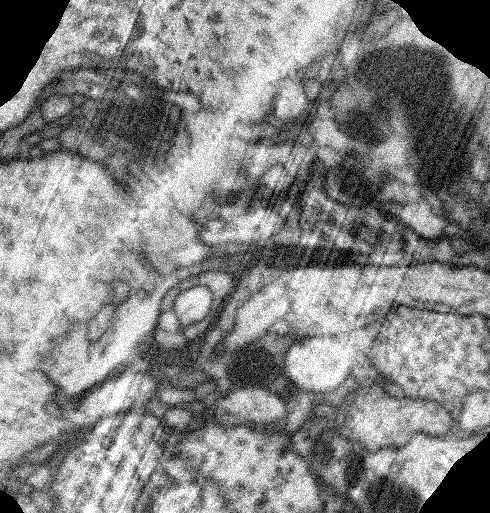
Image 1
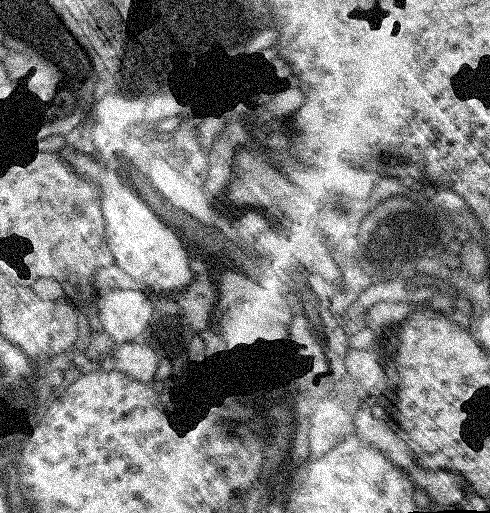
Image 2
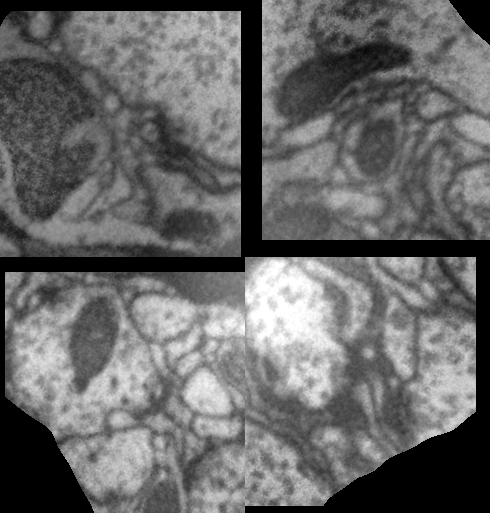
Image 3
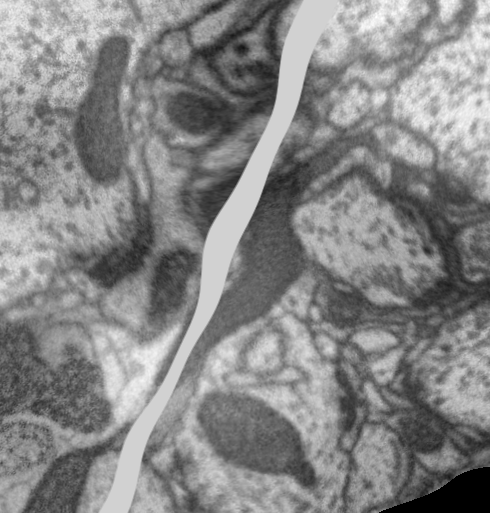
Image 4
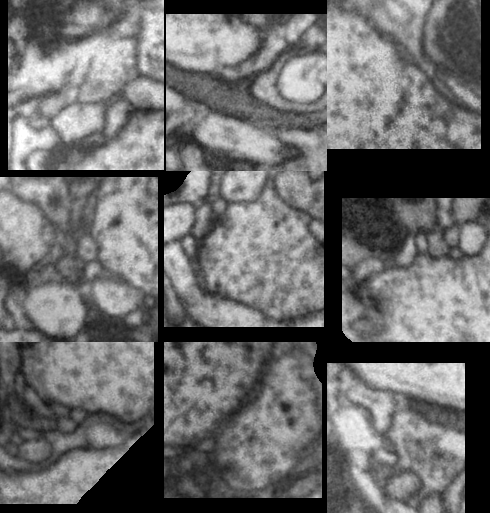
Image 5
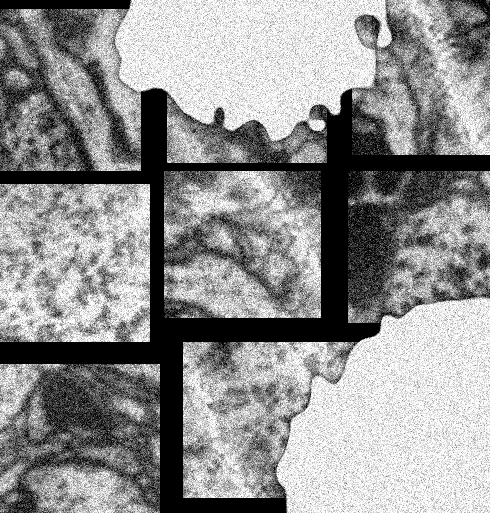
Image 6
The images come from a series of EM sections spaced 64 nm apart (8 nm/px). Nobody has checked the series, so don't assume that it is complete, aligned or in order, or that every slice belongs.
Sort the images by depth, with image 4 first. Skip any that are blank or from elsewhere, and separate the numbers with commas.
4, 3, 2, 5, 1, 6

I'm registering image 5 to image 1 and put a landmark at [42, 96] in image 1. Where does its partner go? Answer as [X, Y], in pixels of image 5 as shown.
[48, 471]

